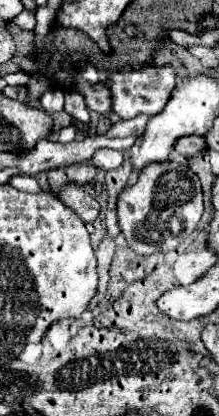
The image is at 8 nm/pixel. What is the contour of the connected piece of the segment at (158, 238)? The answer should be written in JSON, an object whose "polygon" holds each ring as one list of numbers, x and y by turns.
{"polygon":[[164,161,164,165,148,165,138,175,136,185,124,189,118,197,118,223,126,235,128,245,138,255,166,253,176,249,184,239,192,235,202,217,202,189,198,175,176,161]]}

